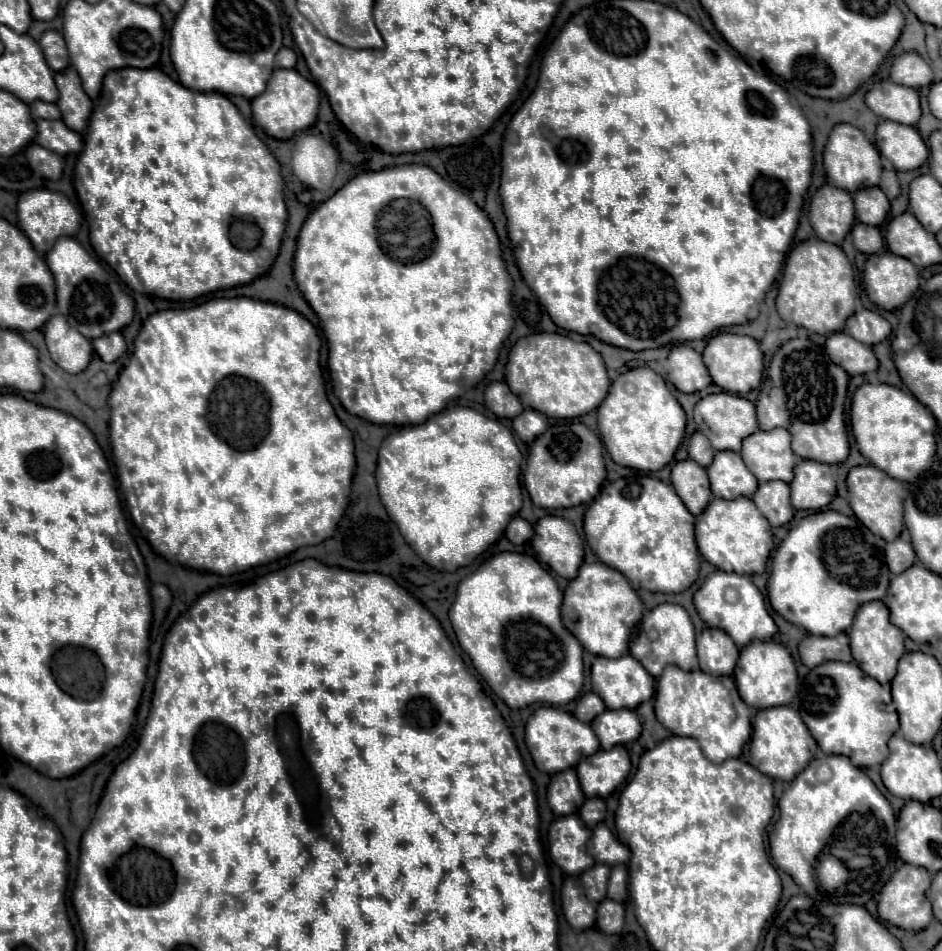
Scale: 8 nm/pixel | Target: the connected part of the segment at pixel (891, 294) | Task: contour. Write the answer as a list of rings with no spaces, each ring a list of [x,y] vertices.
[[[872,254],[864,266],[864,288],[868,298],[886,310],[904,306],[918,290],[920,274],[912,262],[896,254]]]

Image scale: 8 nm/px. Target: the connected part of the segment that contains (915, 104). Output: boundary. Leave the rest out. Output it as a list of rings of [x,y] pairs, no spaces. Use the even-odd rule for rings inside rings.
[[[890,80],[878,82],[868,90],[866,106],[876,116],[906,126],[916,126],[922,114],[918,92],[908,86],[898,86]]]

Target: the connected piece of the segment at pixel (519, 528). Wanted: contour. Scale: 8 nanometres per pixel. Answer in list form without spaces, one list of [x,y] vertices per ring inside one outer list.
[[[520,516],[512,518],[510,524],[508,524],[508,528],[506,528],[506,538],[512,544],[524,544],[524,542],[528,542],[532,538],[532,534],[534,534],[534,530],[532,530],[530,522],[526,522]]]

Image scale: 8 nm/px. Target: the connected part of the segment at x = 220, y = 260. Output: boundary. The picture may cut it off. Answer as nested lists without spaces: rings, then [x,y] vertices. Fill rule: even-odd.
[[[120,68],[120,70],[110,70],[110,74],[106,74],[100,102],[84,134],[84,152],[76,164],[74,186],[90,226],[90,242],[92,242],[92,248],[96,248],[94,252],[102,260],[106,260],[132,290],[140,294],[156,296],[156,298],[166,298],[166,300],[192,300],[214,290],[234,288],[238,284],[240,286],[250,284],[254,278],[268,272],[280,250],[280,242],[282,242],[282,234],[288,218],[280,166],[276,158],[270,154],[268,146],[254,134],[254,128],[242,118],[238,108],[224,94],[214,94],[214,92],[198,94],[174,82],[170,76],[158,68]]]

